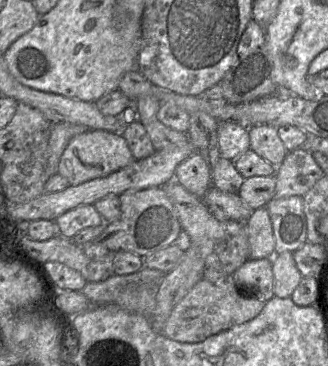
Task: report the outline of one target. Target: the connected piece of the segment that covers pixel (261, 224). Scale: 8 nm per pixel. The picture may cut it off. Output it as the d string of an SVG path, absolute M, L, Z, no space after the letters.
M267 208L254 210L245 225L249 242L249 259L273 258L275 240Z

